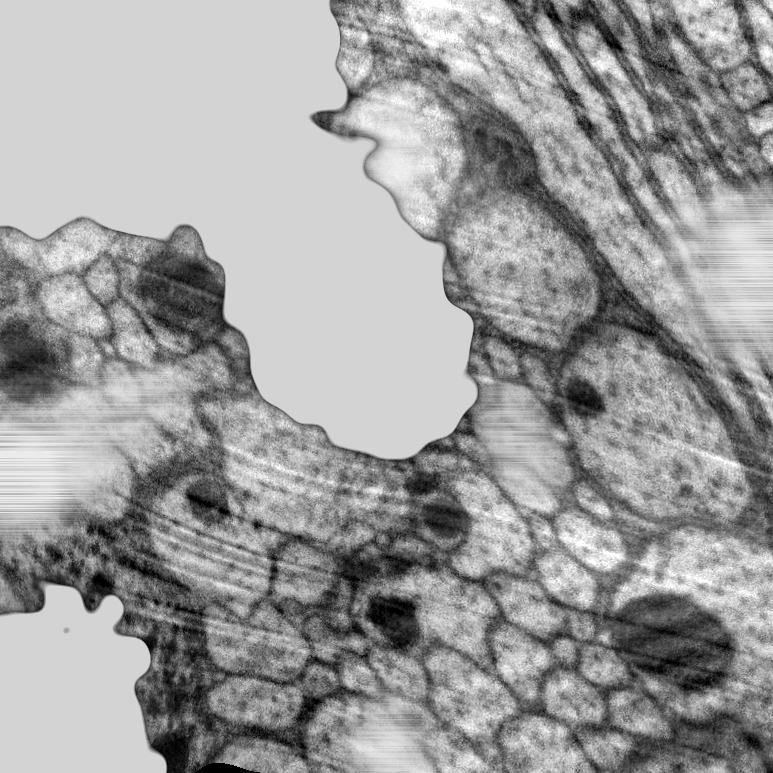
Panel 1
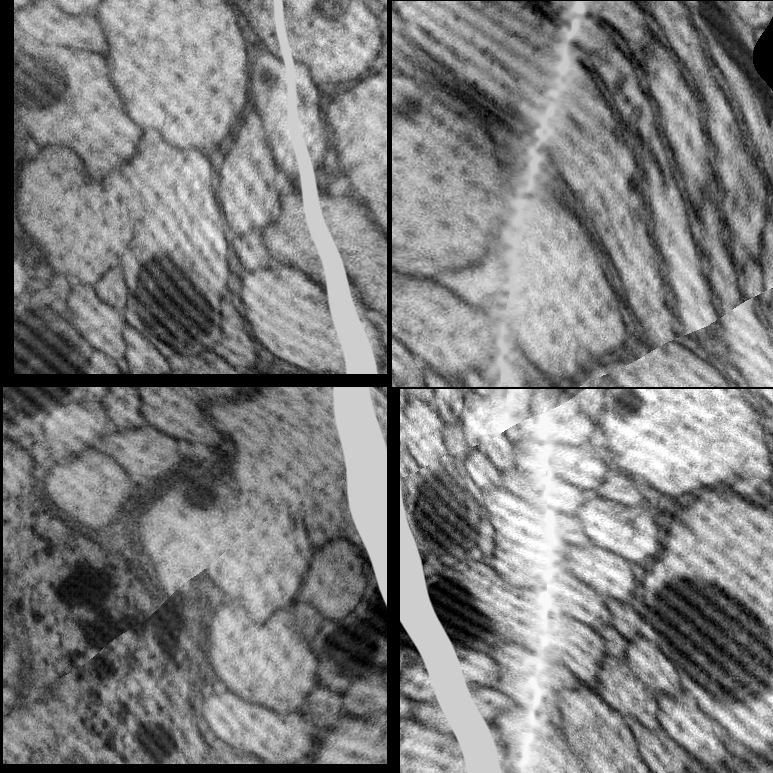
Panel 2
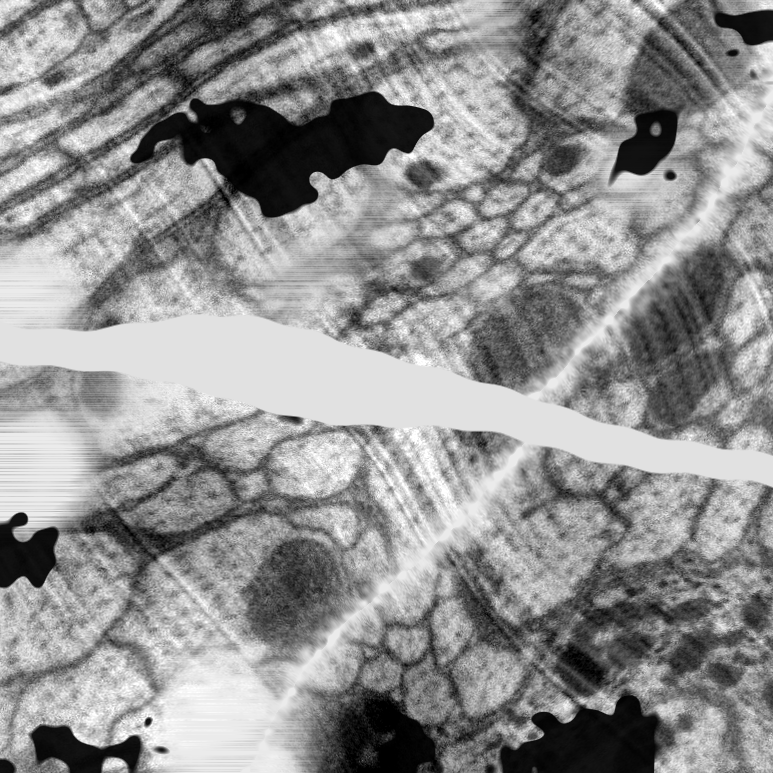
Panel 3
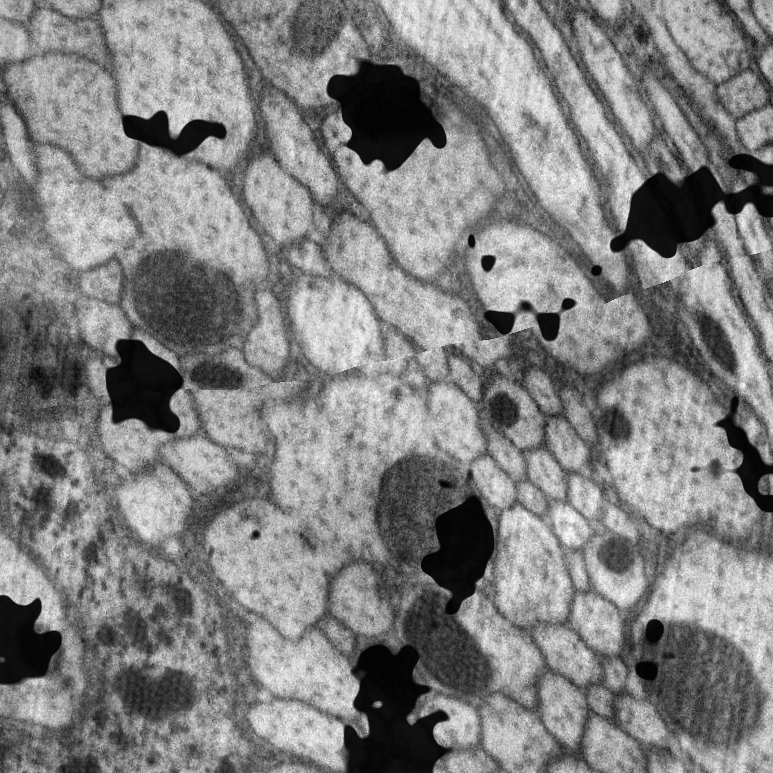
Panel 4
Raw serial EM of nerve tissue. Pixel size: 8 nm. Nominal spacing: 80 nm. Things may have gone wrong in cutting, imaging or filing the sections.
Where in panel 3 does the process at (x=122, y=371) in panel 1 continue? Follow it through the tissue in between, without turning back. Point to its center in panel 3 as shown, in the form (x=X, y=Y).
(x=404, y=642)

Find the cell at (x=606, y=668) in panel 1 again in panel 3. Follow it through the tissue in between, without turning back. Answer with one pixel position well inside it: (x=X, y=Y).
(x=725, y=122)

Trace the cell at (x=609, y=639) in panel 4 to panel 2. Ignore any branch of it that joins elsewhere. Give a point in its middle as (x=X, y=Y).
(x=606, y=574)

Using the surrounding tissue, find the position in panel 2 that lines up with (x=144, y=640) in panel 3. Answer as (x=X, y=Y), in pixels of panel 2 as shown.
(x=147, y=169)

